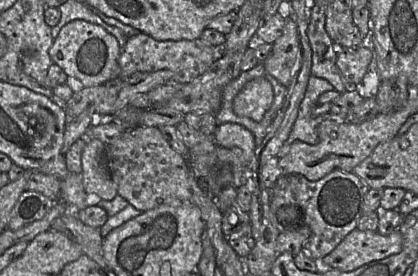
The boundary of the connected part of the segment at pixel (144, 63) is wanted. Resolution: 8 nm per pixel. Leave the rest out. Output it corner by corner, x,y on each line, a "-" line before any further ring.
141,32
135,36
129,37
126,45
122,48
119,56
120,76
127,78
136,72
153,72
158,70
170,70
174,73
173,81
182,84
188,84
199,76
203,75
218,59
226,52
222,51
224,46
212,46
200,38
196,40
179,41
157,41
151,36

